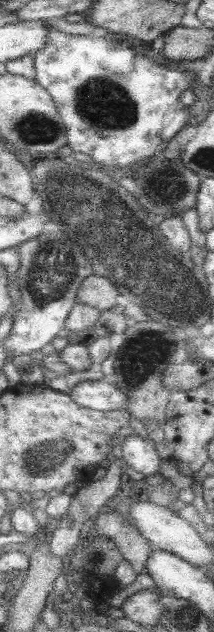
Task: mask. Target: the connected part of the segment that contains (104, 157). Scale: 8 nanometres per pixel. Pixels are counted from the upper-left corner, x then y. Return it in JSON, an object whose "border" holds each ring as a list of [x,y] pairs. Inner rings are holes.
{"border":[[[51,30],[47,34],[47,44],[33,56],[37,66],[35,80],[45,86],[55,98],[61,118],[69,130],[69,150],[75,152],[75,156],[79,154],[85,158],[93,158],[103,166],[121,168],[135,162],[161,158],[163,150],[167,148],[167,142],[183,130],[189,118],[189,106],[181,104],[179,96],[189,88],[193,90],[191,74],[181,72],[177,68],[161,66],[151,56],[137,54],[121,36],[109,34],[105,38],[91,38],[89,34],[73,36]]]}

